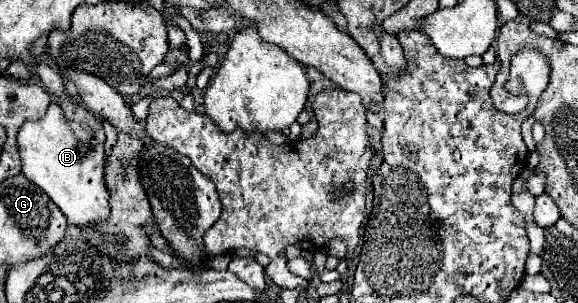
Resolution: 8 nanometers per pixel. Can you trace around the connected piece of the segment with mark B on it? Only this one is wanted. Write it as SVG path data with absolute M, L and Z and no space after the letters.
M50 104L44 118L22 124L18 148L22 174L52 198L68 224L82 228L110 218L110 192L104 182L104 146L82 130L80 124L68 122L60 106Z

